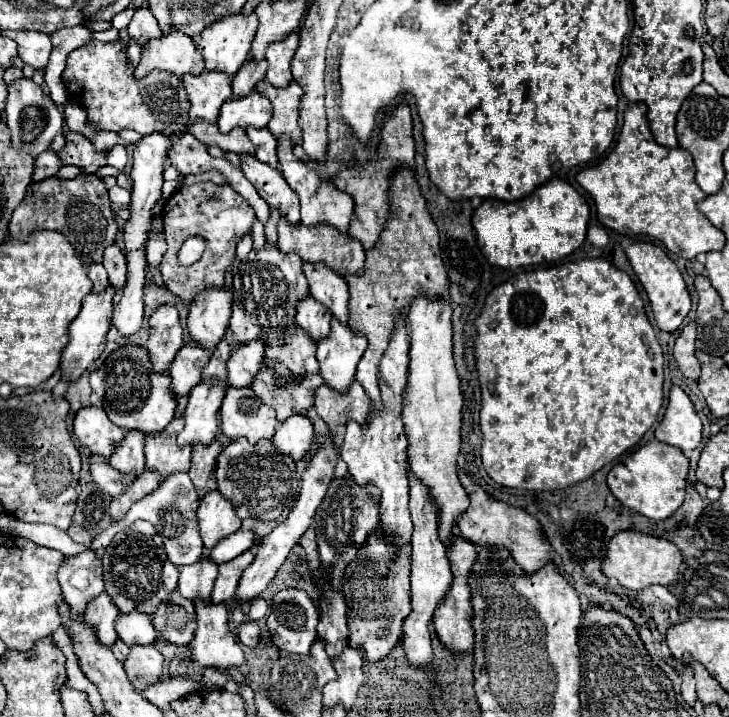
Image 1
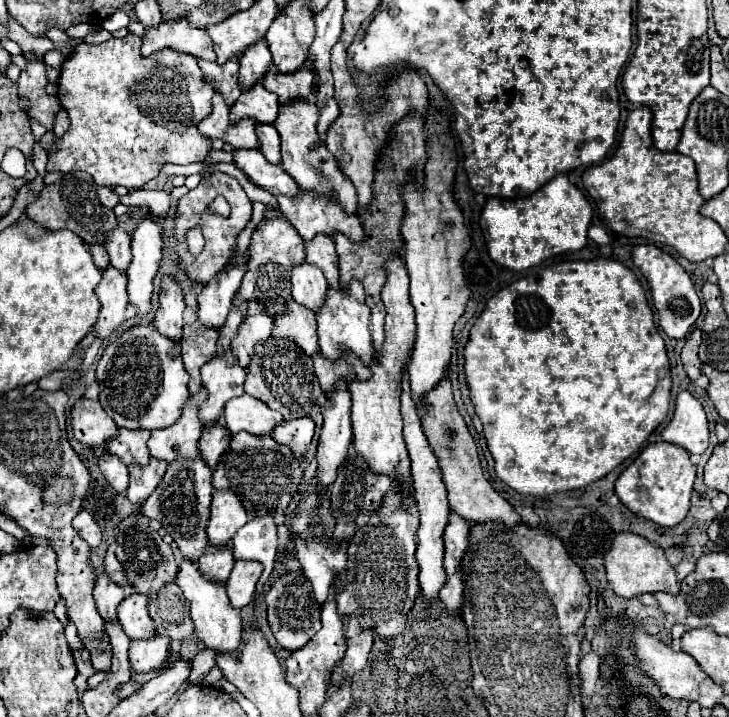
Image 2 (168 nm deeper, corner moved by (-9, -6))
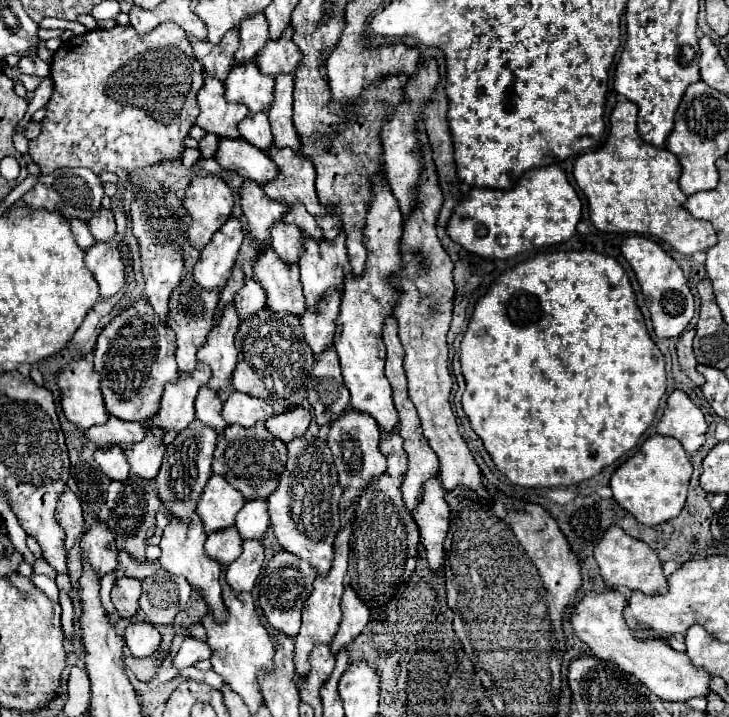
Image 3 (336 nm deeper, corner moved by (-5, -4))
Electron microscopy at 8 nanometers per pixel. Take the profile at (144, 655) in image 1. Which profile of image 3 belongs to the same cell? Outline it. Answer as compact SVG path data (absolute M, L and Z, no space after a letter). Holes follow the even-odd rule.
M133 620L125 630L125 642L131 650L133 658L147 658L153 652L157 652L161 644L161 634L155 626L151 626L145 620Z

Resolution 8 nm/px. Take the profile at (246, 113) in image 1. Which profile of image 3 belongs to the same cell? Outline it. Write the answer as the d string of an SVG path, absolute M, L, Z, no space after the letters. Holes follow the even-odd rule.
M255 62L233 64L225 80L225 98L245 104L251 112L267 112L273 102L275 78L263 76Z

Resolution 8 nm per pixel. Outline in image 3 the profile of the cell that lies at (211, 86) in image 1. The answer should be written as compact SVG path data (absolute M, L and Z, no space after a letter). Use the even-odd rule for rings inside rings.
M239 30L227 32L219 44L211 44L209 40L195 40L193 36L189 36L189 42L205 72L217 76L219 80L225 80L235 62L233 54L239 48Z

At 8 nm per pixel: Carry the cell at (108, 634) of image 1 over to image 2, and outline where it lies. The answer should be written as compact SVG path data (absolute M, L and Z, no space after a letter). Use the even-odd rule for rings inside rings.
M107 574L97 576L93 598L97 602L97 610L105 622L117 622L117 608L125 598L125 590L113 584Z

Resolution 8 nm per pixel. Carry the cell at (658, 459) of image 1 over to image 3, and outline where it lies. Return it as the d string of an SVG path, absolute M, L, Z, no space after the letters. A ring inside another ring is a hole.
M655 434L647 438L643 446L613 472L609 486L621 508L631 512L639 522L655 526L677 518L683 510L691 470L691 462L679 440Z

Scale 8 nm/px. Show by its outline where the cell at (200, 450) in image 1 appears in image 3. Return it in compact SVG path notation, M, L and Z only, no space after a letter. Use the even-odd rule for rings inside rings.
M203 386L199 390L199 396L195 400L195 412L197 412L197 418L205 424L211 424L217 434L223 434L223 430L227 428L227 422L221 418L221 398L217 392L211 392L211 388Z

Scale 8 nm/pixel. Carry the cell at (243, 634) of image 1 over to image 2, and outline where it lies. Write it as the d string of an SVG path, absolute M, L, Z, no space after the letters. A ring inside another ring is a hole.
M271 516L249 520L233 538L235 560L257 560L265 568L265 579L259 579L256 593L259 594L269 580L277 554L277 526Z

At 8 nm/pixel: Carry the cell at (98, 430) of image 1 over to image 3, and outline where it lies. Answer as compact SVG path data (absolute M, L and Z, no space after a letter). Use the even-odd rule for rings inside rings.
M81 358L65 364L57 374L57 386L65 418L77 424L83 432L91 428L91 424L107 422L109 414L99 390L99 374L89 360Z

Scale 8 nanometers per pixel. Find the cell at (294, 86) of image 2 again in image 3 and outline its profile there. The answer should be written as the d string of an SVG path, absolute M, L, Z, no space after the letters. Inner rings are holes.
M289 26L281 38L267 40L265 48L259 50L259 56L255 56L255 62L259 64L263 74L277 76L277 74L293 74L297 70L301 52L293 44L291 36L293 36L293 32Z

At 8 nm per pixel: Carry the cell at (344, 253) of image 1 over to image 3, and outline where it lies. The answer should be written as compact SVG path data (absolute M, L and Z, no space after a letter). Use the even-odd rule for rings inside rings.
M271 144L267 154L279 168L279 176L261 186L269 198L283 200L289 206L293 206L295 202L303 202L307 212L313 216L331 212L317 198L317 192L313 186L315 166L311 164L311 160L303 158L301 154L297 154L291 148L279 150L279 148L275 148L275 144Z

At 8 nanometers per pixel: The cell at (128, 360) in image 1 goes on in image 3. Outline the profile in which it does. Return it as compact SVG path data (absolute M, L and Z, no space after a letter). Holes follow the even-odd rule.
M145 296L121 310L101 330L93 350L93 364L101 374L101 390L107 412L119 420L151 420L159 410L165 384L179 378L175 348L175 332L171 332L171 328L155 316L155 310Z

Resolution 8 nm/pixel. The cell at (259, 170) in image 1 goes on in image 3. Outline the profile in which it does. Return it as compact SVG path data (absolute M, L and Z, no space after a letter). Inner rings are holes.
M219 140L215 160L221 164L221 168L231 170L245 180L253 180L257 184L265 184L267 180L273 180L277 176L275 162L265 154L259 152L253 144L247 144L247 140Z

